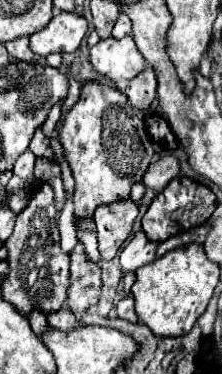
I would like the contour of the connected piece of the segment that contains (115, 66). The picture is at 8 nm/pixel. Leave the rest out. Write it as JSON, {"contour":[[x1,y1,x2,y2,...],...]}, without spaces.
{"contour":[[128,35,124,39,108,37,90,49,92,67,108,77,116,85,126,85,144,69,144,57,136,49,134,39]]}

